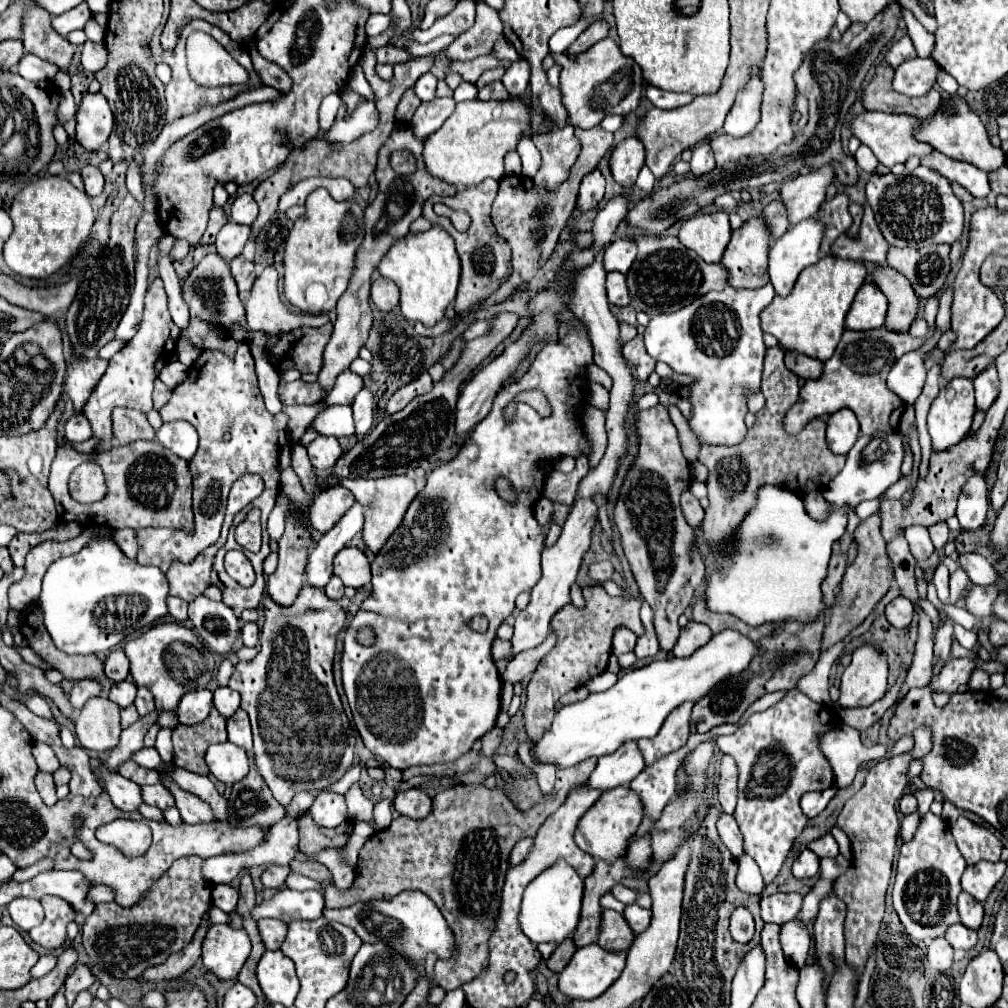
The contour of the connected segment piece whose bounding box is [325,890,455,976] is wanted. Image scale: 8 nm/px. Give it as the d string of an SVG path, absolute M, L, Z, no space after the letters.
M405 890L393 900L371 900L349 908L325 910L325 918L353 928L363 942L389 944L399 956L405 956L405 960L409 960L421 976L425 976L425 962L429 954L435 954L439 960L449 960L449 956L453 956L453 930L447 928L445 918L433 900L417 890Z

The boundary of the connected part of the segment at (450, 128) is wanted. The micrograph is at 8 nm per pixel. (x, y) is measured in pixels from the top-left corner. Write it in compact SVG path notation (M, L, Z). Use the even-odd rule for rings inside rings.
M469 100L457 104L455 112L445 120L445 124L433 132L423 148L423 162L431 176L445 180L455 186L477 186L485 178L501 180L503 172L503 156L509 150L515 150L519 136L527 130L531 134L531 118L529 108L519 100Z

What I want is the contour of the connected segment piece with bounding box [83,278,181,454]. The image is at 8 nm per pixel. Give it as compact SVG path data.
M153 278L149 282L147 294L145 294L145 310L143 310L143 320L139 324L137 334L121 348L111 360L101 376L99 384L93 388L83 416L89 420L93 428L93 436L99 440L99 446L95 448L95 454L105 452L107 448L113 446L113 432L111 432L111 410L117 406L135 406L135 410L149 412L153 408L151 402L151 392L153 392L153 380L165 366L167 358L173 356L175 342L179 338L179 328L171 320L169 304L167 304L167 294L161 284L161 278Z

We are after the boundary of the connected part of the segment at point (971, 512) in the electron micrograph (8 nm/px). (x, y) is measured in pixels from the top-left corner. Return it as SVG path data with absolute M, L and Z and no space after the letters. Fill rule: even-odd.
M973 474L959 496L957 504L957 518L961 522L963 530L975 530L985 522L985 512L987 512L987 484L985 478L979 474Z

